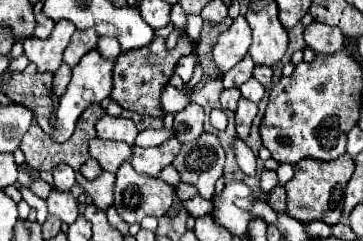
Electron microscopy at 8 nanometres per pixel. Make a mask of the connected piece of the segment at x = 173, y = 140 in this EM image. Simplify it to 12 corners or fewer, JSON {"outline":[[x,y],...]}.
{"outline":[[170,136],[156,148],[132,148],[130,162],[144,176],[160,176],[180,142]]}

